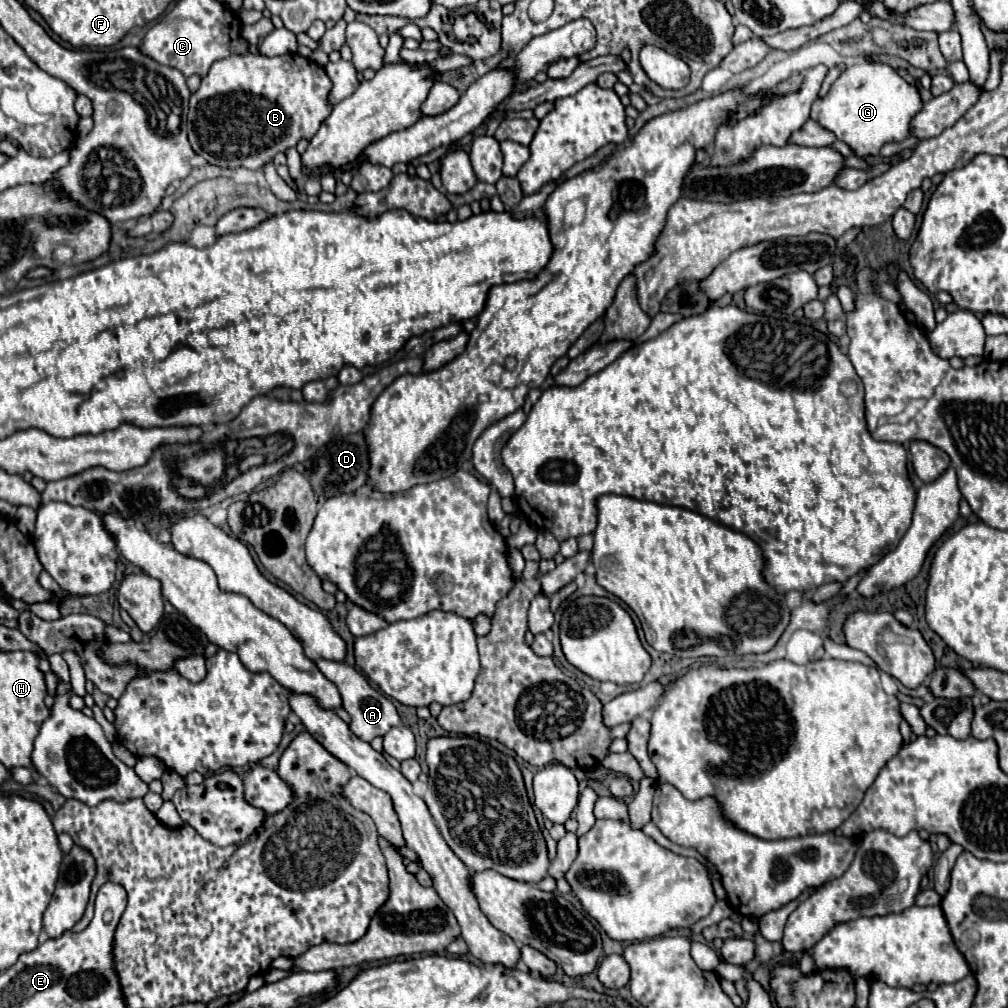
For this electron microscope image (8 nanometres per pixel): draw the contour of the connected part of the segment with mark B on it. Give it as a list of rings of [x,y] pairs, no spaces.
[[[232,54],[224,60],[212,64],[208,76],[202,78],[198,92],[190,96],[190,112],[188,112],[188,138],[196,154],[204,156],[210,164],[222,168],[250,168],[258,170],[268,160],[276,156],[276,152],[286,152],[296,146],[300,138],[310,140],[320,124],[328,118],[332,104],[328,104],[328,92],[332,82],[322,66],[312,62],[310,58],[302,58],[300,54],[284,54],[284,56],[262,56],[262,54]]]

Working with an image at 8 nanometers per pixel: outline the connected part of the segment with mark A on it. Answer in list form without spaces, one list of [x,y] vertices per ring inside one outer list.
[[[318,660],[316,662],[318,670],[336,684],[336,688],[340,690],[342,702],[344,702],[344,710],[352,716],[352,724],[350,730],[364,742],[372,742],[372,738],[376,736],[384,736],[390,728],[400,726],[400,714],[396,712],[392,700],[388,696],[384,696],[382,692],[378,692],[368,680],[362,680],[362,672],[358,672],[356,668],[350,668],[344,662],[328,662],[328,660]]]

